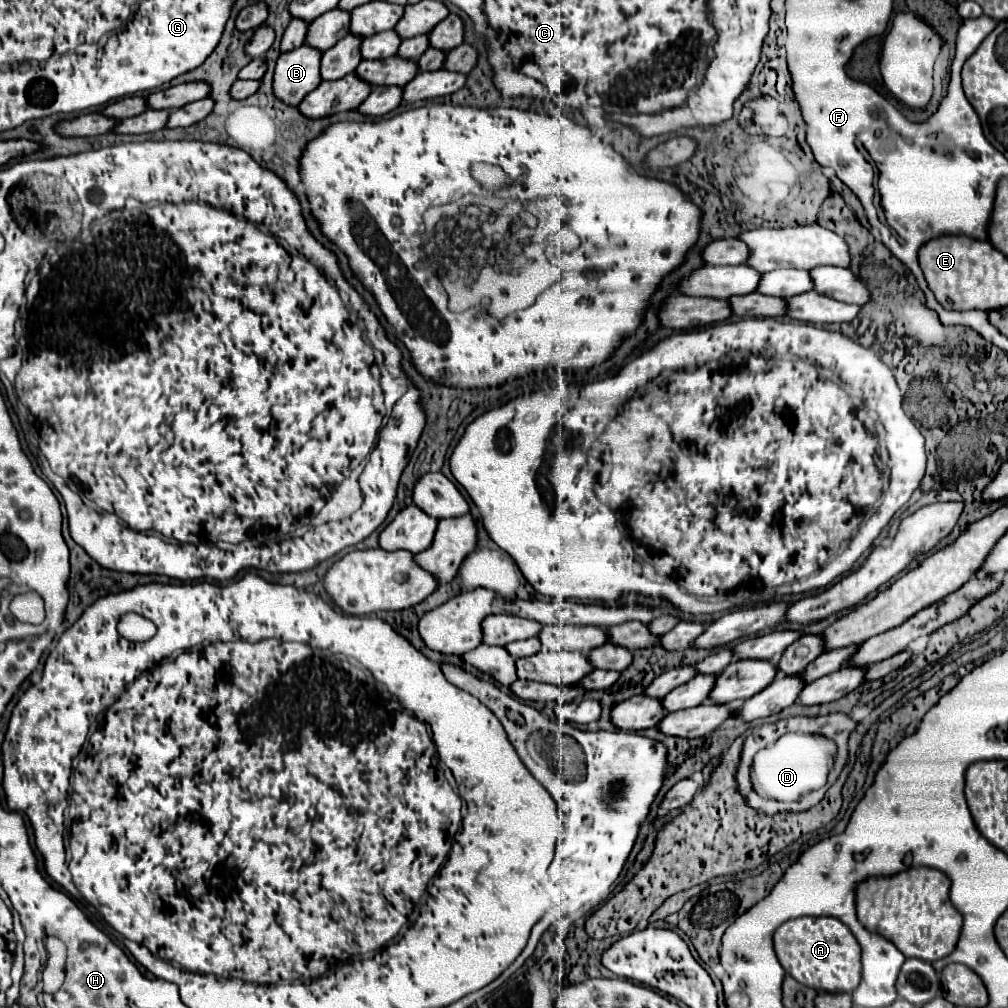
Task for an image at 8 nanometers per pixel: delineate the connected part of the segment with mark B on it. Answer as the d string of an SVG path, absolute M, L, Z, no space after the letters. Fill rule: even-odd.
M306 44L292 52L280 54L274 70L274 96L288 106L298 106L304 96L316 90L322 82L320 56L322 52Z

